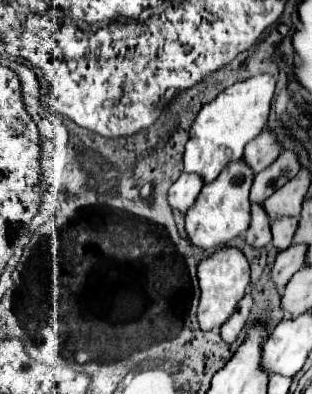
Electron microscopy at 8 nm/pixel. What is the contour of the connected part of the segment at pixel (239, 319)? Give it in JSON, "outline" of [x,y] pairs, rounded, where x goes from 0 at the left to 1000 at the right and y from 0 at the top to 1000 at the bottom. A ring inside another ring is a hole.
{"outline":[[[795,741],[795,746],[769,761],[769,772],[763,772],[756,792],[744,797],[744,807],[737,807],[724,822],[712,822],[712,832],[705,832],[705,853],[712,853],[712,863],[718,863],[724,873],[756,868],[763,848],[776,843],[776,832],[782,832],[788,817],[795,817],[801,787],[808,787],[808,751],[801,751],[801,741]]]}

